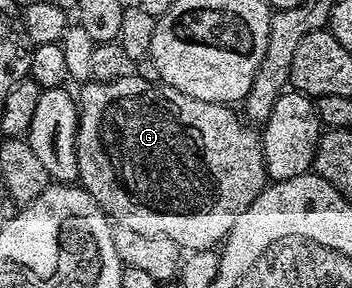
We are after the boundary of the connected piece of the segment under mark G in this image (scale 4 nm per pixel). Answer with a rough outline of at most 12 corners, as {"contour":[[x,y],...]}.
{"contour":[[136,74],[77,93],[117,227],[217,249],[268,186],[233,107]]}

